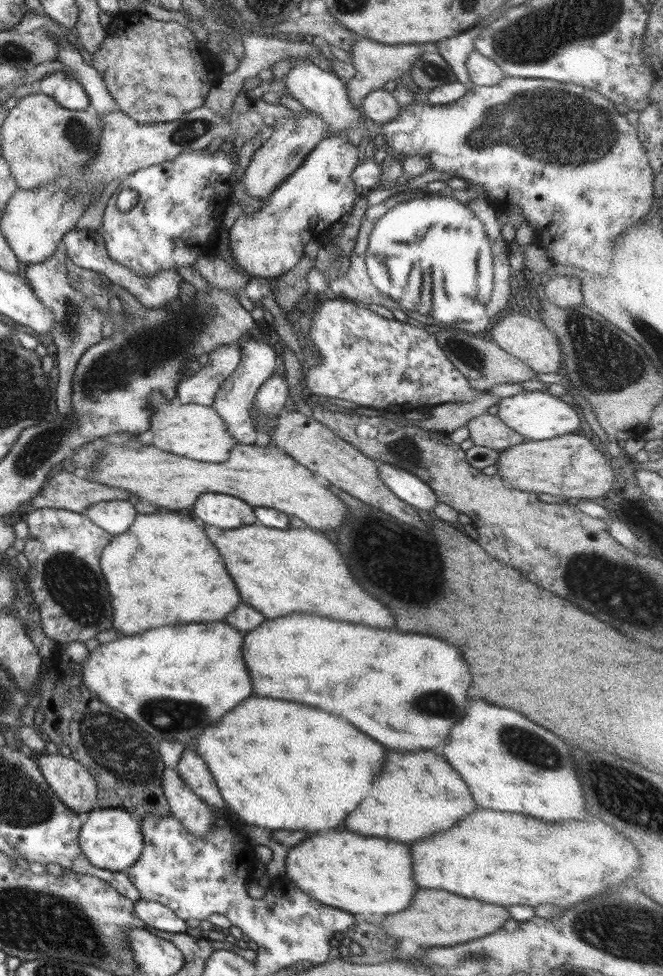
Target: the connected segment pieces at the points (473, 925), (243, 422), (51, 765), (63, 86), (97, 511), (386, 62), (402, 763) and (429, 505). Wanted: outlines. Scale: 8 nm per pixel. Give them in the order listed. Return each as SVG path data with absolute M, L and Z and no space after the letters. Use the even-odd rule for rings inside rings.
M417 890L413 904L395 916L387 916L381 928L395 940L409 938L419 946L440 947L478 939L499 930L510 918L506 907L484 903L480 900L465 900L443 890Z
M244 337L239 343L239 351L242 354L238 366L218 387L211 408L223 419L235 444L253 445L254 442L257 442L257 433L248 410L253 406L254 396L259 387L275 371L279 370L279 359L277 359L276 353L269 347L270 344L267 344L265 338Z
M59 754L40 756L35 761L54 795L74 813L89 812L95 804L95 780L71 758Z
M55 72L36 83L39 93L49 96L61 108L70 111L85 111L90 107L88 96L71 76Z
M129 501L97 502L89 506L83 515L111 536L125 532L137 516L133 503Z
M357 38L351 46L351 52L349 57L351 63L353 64L353 78L349 78L345 82L345 92L348 98L348 101L351 103L351 106L359 112L358 116L362 116L360 113L360 105L362 100L370 92L377 91L383 88L385 83L389 80L398 82L398 78L401 78L403 74L409 74L409 66L416 59L419 54L423 52L433 52L436 48L433 44L425 45L403 45L397 44L394 46L378 44L372 42L368 39Z
M389 752L385 756L381 782L377 782L377 786L375 814L371 802L361 804L369 808L369 812L363 808L349 812L345 818L347 830L357 832L361 836L377 836L409 844L419 838L429 838L437 832L449 830L478 808L461 776L442 756L437 756L433 752ZM377 786L387 786L387 792L385 788ZM383 798L387 800L387 804L383 802Z
M376 461L376 463L378 464L378 477L391 494L415 510L431 514L438 501L427 484L413 476L411 472L384 462Z

